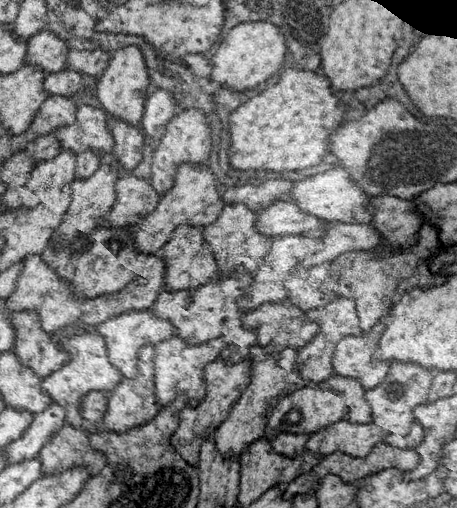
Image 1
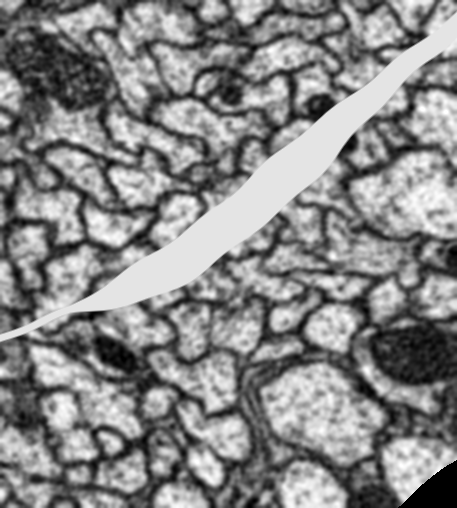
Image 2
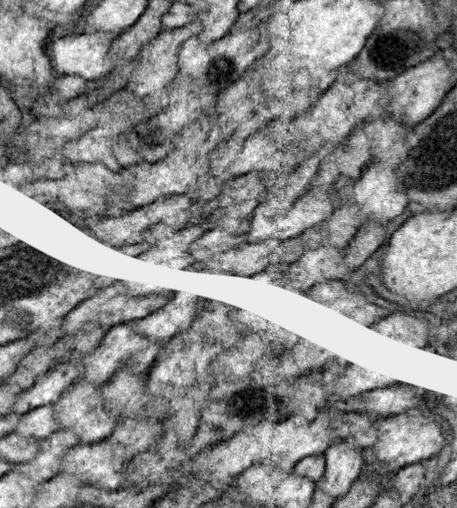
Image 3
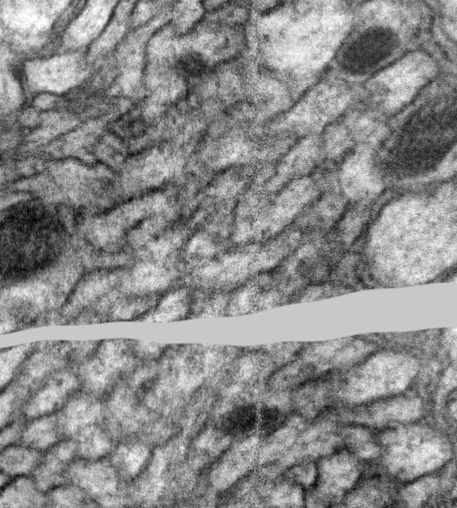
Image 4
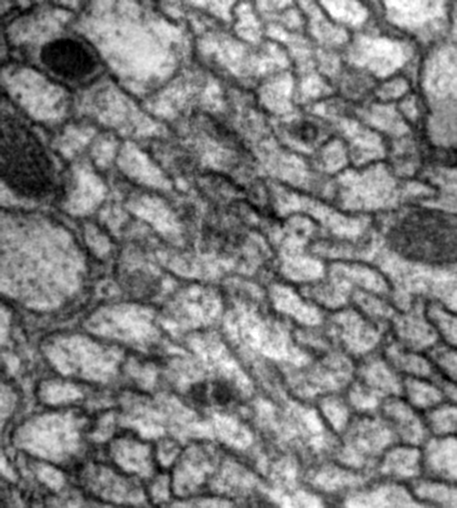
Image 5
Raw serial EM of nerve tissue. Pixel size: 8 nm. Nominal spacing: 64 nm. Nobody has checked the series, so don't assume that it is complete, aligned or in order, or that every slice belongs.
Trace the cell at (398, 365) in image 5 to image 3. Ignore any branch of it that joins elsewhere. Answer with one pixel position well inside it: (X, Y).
(50, 386)

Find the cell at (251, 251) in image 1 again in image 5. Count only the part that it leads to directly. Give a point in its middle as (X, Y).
(139, 280)

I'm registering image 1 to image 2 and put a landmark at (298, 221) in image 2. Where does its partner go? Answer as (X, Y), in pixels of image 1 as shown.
(339, 319)

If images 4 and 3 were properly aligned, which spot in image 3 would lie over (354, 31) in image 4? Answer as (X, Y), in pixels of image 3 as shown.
(385, 24)

